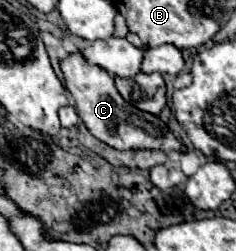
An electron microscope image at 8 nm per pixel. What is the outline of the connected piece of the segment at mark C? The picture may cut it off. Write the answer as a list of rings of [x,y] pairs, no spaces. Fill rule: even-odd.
[[[79,53],[69,55],[61,63],[63,75],[65,75],[65,87],[75,99],[75,107],[87,129],[101,139],[103,143],[115,147],[115,149],[159,149],[159,151],[181,151],[181,139],[155,115],[139,111],[131,103],[127,103],[115,83],[113,77],[107,75],[103,69],[85,63],[85,59]]]

